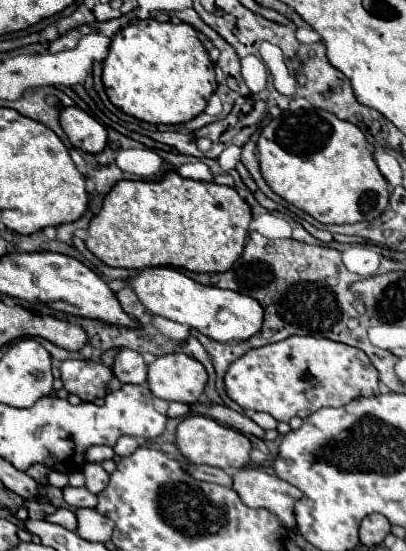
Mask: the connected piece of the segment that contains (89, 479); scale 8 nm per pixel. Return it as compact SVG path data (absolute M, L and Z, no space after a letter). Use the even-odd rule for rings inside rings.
M88 463L84 467L84 475L86 475L86 489L92 493L100 493L110 479L110 475L98 463Z

